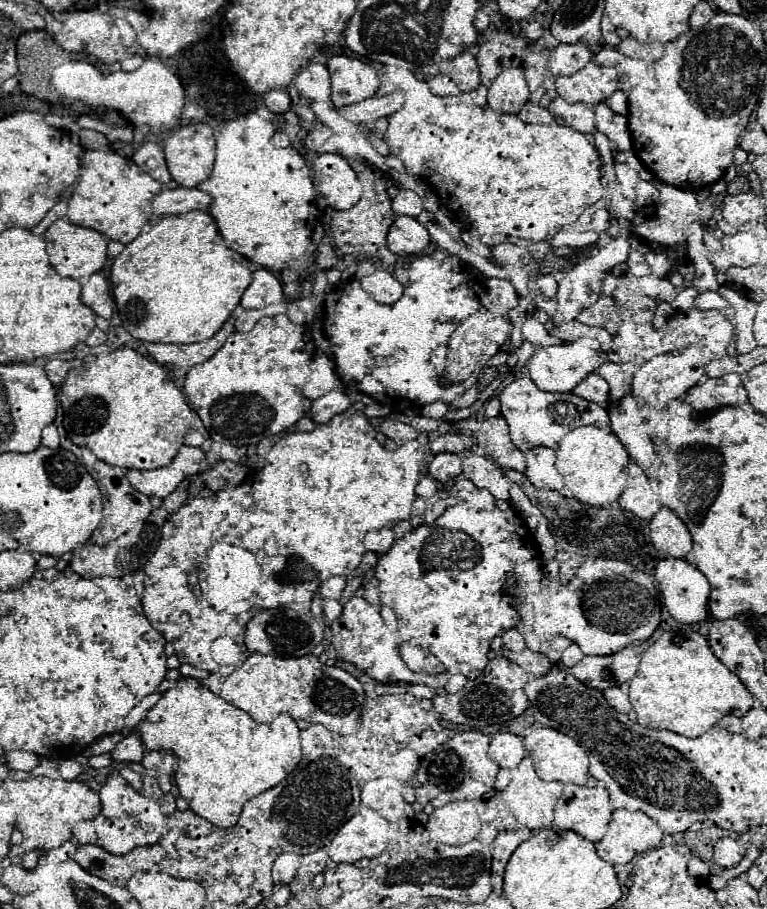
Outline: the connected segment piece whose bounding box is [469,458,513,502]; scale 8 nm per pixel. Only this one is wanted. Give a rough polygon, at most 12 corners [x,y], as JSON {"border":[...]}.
{"border":[[475,458],[469,480],[507,502],[511,480],[489,458]]}

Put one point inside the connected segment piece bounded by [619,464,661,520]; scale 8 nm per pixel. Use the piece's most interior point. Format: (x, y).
(638, 498)

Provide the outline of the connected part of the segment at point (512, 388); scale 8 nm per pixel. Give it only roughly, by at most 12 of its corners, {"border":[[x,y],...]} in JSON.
{"border":[[527,376],[501,394],[511,442],[559,448],[587,424],[609,426],[593,402],[543,392]]}

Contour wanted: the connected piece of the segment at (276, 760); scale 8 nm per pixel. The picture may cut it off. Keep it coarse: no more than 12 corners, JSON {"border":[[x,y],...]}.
{"border":[[193,678],[141,722],[189,808],[231,828],[301,760],[287,714],[257,724]]}

